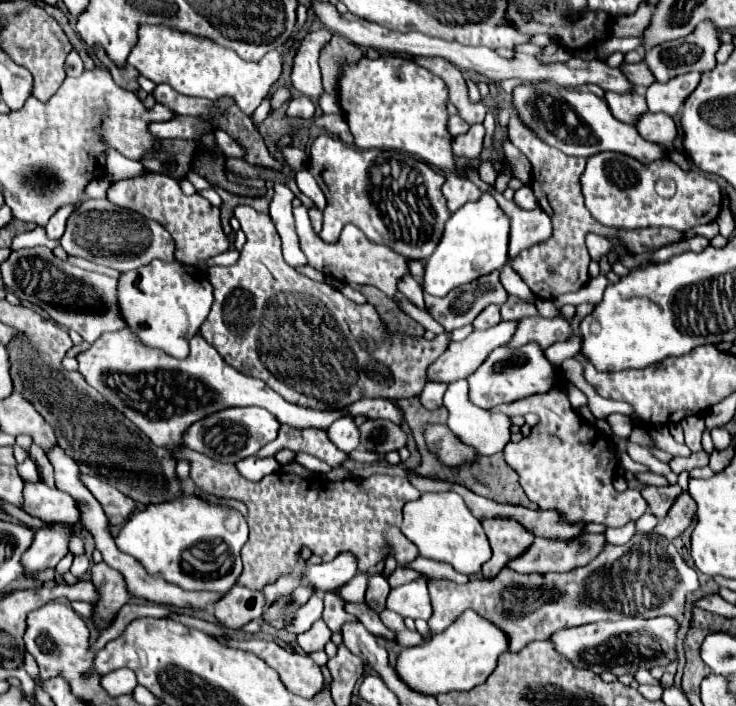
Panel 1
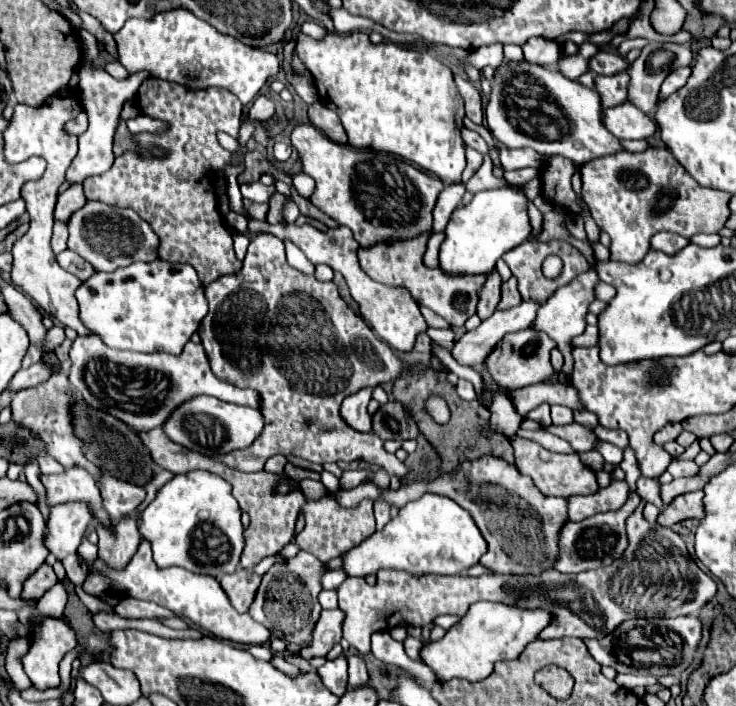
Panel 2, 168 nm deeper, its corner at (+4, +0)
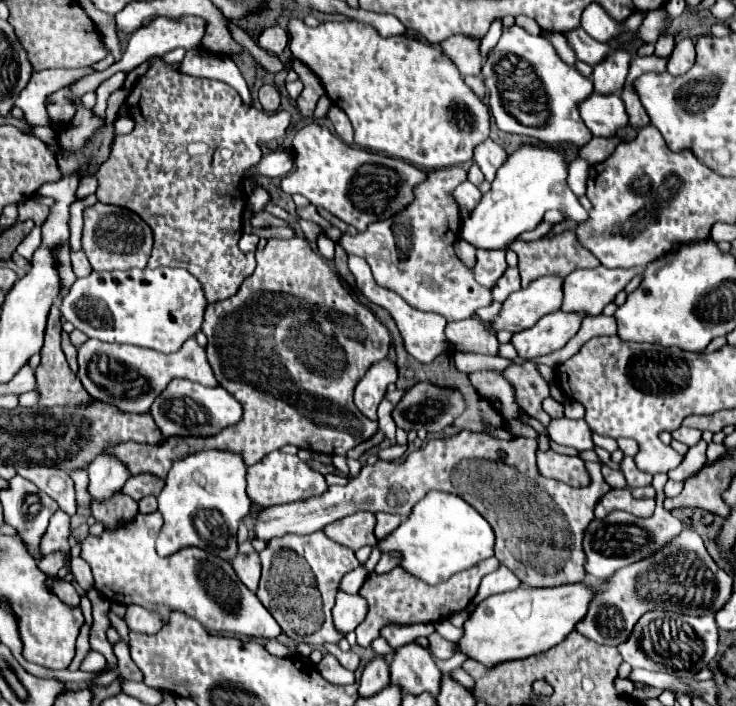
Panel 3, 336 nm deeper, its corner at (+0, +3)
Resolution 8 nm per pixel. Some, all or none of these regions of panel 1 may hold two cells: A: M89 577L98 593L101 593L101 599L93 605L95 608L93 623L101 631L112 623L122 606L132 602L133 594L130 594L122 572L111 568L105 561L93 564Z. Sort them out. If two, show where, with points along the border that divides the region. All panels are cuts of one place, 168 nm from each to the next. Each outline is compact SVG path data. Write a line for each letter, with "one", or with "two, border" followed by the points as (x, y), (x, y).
A: one

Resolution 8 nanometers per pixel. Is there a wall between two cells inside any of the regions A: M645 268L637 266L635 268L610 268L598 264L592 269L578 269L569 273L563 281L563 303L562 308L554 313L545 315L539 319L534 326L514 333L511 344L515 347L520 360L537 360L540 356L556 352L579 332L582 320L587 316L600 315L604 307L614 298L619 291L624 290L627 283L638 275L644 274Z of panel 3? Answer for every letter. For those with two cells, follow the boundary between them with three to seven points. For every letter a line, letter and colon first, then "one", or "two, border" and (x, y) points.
A: two, border (561, 310), (582, 311), (586, 316)

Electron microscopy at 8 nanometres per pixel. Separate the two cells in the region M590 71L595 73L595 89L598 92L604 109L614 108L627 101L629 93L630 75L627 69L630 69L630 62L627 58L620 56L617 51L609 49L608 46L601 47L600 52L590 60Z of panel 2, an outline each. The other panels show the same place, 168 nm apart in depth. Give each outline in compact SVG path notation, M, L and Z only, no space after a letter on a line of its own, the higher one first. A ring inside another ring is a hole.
M605 46L601 47L596 56L593 56L589 66L590 71L595 75L614 76L615 73L627 72L627 69L630 69L630 62L617 51Z
M627 72L615 73L614 76L595 75L595 89L604 109L614 108L627 101L630 75Z

